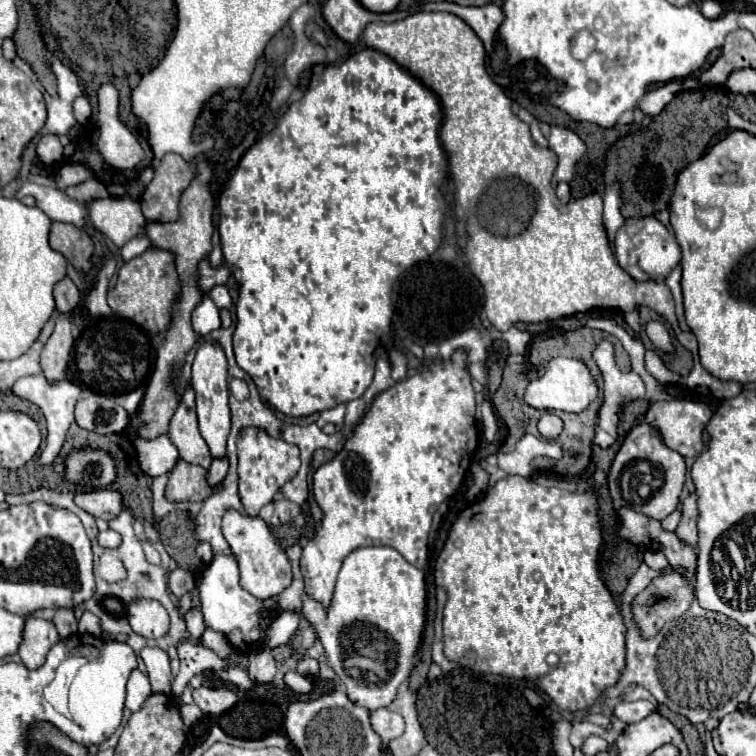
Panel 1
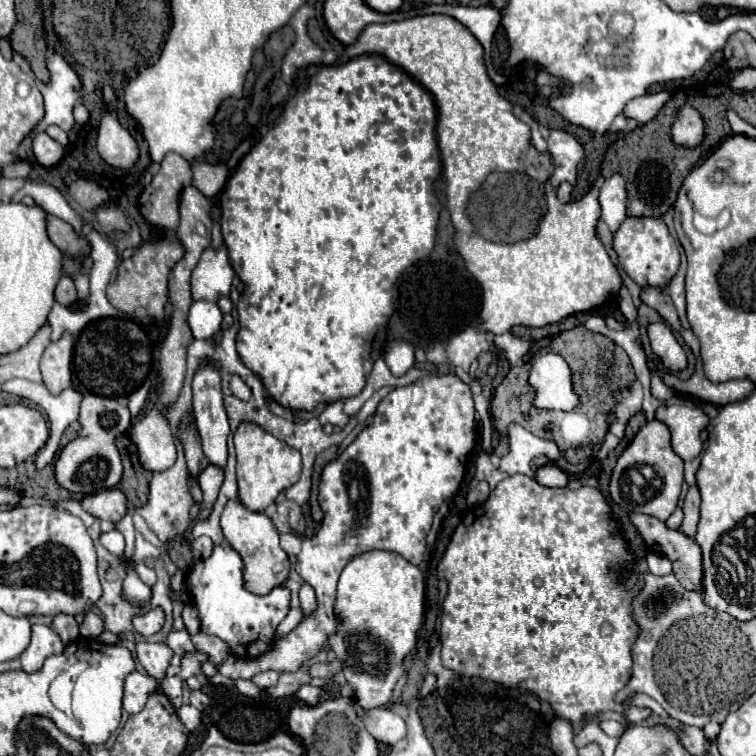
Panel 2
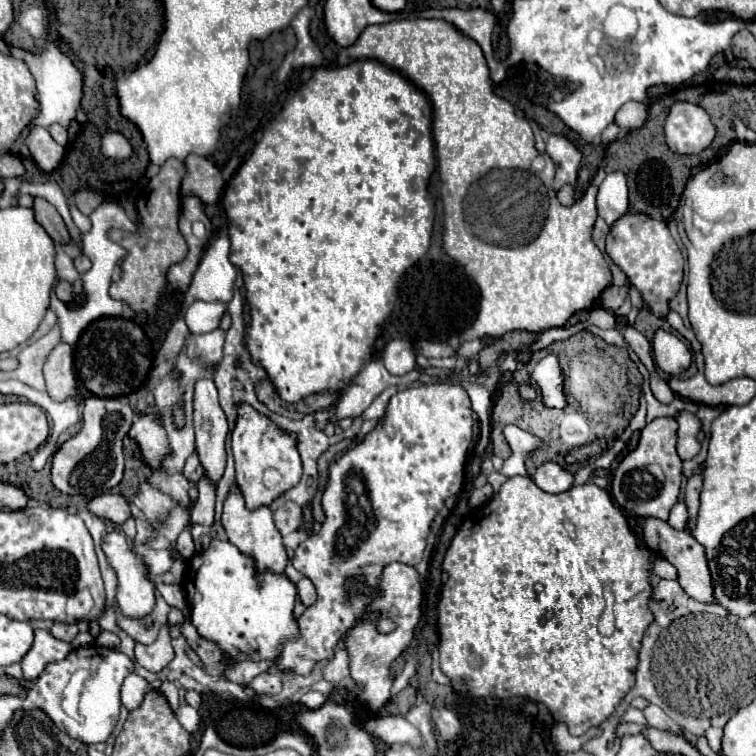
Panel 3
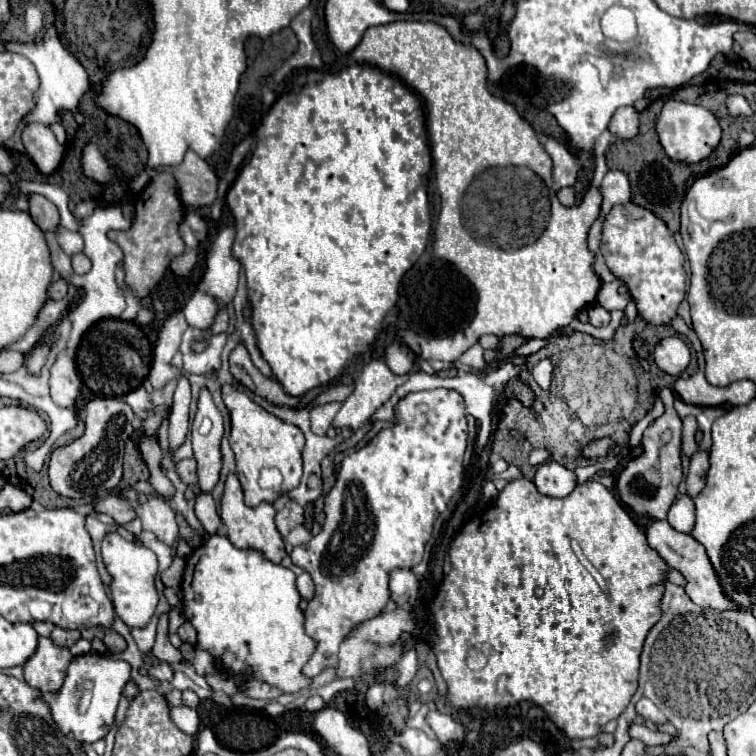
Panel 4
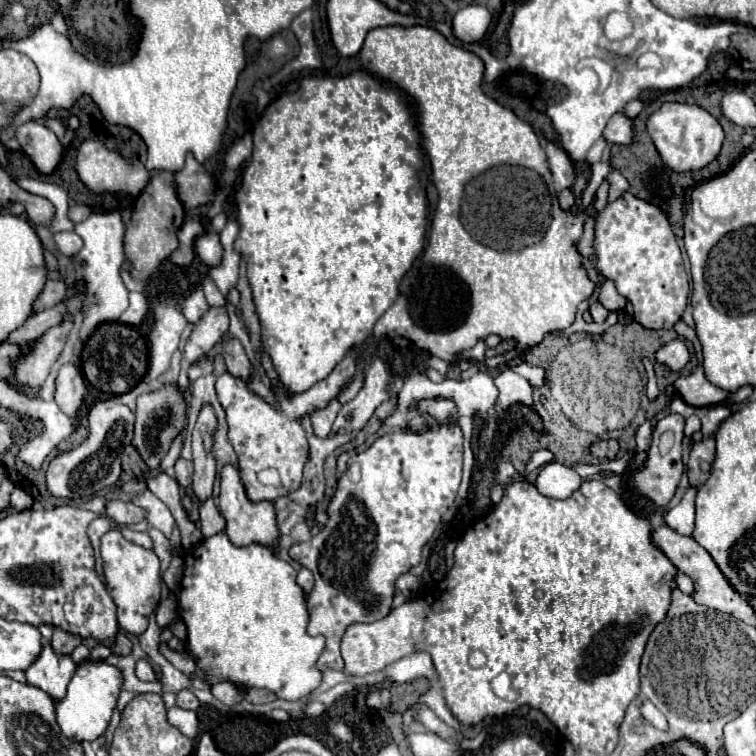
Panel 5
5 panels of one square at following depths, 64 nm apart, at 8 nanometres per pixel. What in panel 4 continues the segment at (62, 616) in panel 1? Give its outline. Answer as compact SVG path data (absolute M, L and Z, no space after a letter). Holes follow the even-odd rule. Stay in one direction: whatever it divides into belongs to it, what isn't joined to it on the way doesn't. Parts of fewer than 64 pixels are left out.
M54 626L50 638L52 638L56 644L60 644L60 646L72 646L72 644L80 638L80 632L78 632L78 630L64 630L64 628L60 628L60 626Z

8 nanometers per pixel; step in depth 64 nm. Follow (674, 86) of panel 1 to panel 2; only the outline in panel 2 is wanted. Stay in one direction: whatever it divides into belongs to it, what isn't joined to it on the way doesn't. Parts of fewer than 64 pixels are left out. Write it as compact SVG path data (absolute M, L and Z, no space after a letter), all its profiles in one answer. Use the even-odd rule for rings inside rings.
M660 90L656 94L646 94L646 96L640 96L636 100L630 100L628 106L624 108L624 114L628 118L636 118L638 122L644 122L644 120L652 120L654 114L658 114L658 110L670 100L670 92L668 90Z

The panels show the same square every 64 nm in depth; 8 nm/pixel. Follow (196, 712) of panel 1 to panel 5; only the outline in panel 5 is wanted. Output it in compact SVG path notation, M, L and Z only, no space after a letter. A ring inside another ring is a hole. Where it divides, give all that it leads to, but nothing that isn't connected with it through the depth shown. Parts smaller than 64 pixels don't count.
M174 706L168 710L168 722L176 726L190 740L194 740L198 734L198 716L194 710L184 710L184 708Z

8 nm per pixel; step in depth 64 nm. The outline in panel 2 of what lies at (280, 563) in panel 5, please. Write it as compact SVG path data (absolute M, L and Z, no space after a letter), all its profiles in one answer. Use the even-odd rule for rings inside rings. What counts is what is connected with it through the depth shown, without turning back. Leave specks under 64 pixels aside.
M214 546L210 558L200 560L190 572L190 596L202 620L202 632L222 638L234 656L256 658L272 646L274 628L288 614L288 588L274 588L266 596L256 596L242 586L242 558L236 550Z

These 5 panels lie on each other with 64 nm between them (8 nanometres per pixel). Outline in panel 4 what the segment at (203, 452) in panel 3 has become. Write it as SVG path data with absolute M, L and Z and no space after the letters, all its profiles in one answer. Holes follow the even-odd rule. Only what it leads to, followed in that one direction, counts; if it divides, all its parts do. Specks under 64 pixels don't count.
M208 388L200 390L198 410L192 422L192 448L198 462L198 486L204 492L212 492L220 480L222 470L222 436L224 436L224 418L212 400Z

